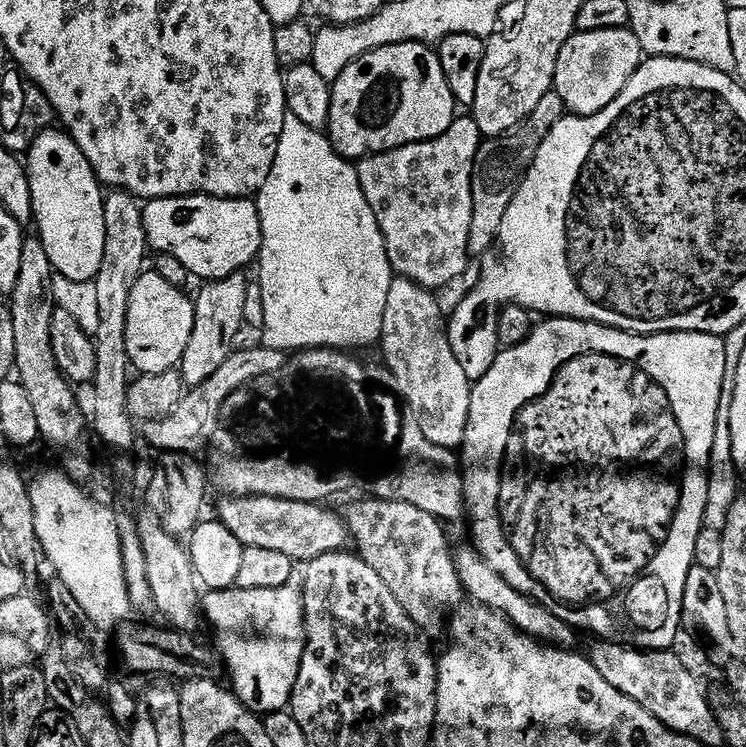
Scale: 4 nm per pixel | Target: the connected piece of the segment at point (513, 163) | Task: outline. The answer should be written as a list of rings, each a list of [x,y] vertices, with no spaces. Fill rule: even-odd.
[[[553,90],[546,94],[546,98],[542,98],[542,102],[538,102],[534,114],[526,117],[514,130],[510,130],[504,136],[485,139],[481,143],[474,158],[472,171],[474,214],[470,218],[469,257],[487,257],[497,247],[502,230],[502,218],[506,218],[506,210],[510,210],[514,194],[524,181],[524,175],[530,170],[546,134],[556,123],[563,120],[565,115],[566,109],[562,98]]]

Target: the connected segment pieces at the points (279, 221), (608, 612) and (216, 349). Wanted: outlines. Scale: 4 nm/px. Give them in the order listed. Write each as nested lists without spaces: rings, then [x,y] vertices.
[[[287,115],[282,126],[282,138],[278,142],[278,154],[274,154],[274,166],[270,166],[270,178],[255,193],[256,209],[262,222],[262,246],[258,257],[260,277],[258,283],[262,290],[264,310],[263,347],[273,348],[285,354],[295,354],[305,350],[330,348],[333,350],[356,350],[352,348],[368,348],[375,345],[382,334],[382,318],[386,318],[386,296],[390,294],[390,286],[394,273],[386,246],[382,238],[382,230],[378,226],[378,218],[374,218],[374,210],[370,210],[370,202],[366,202],[366,194],[362,194],[362,186],[358,182],[356,164],[349,162],[336,152],[336,147],[321,129],[305,126],[300,119]]]
[[[544,318],[533,327],[529,336],[520,345],[513,348],[505,348],[496,357],[494,366],[486,370],[482,379],[475,381],[472,386],[470,398],[470,414],[466,422],[466,434],[462,445],[462,471],[464,473],[464,506],[467,519],[473,520],[472,540],[477,552],[514,590],[526,594],[531,600],[538,601],[550,614],[558,614],[562,622],[566,622],[572,628],[581,633],[593,632],[593,637],[609,642],[631,646],[637,650],[668,650],[673,647],[676,635],[681,635],[682,598],[686,590],[686,578],[694,566],[694,546],[698,542],[698,534],[705,527],[704,511],[706,510],[706,494],[708,493],[708,463],[710,462],[710,450],[714,446],[714,426],[718,422],[718,402],[722,395],[722,380],[725,377],[726,346],[723,339],[711,336],[705,332],[653,332],[651,334],[637,334],[635,332],[623,332],[621,328],[607,328],[604,324],[594,324],[590,320],[570,320],[567,318]]]
[[[235,272],[221,280],[210,280],[203,285],[200,293],[195,293],[196,317],[194,334],[190,346],[180,359],[178,371],[189,389],[198,387],[206,378],[210,378],[226,358],[230,358],[237,347],[236,339],[240,331],[246,328],[246,294],[250,283],[244,272]]]

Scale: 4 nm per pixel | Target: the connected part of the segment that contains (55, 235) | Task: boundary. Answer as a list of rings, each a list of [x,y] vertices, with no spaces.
[[[67,131],[40,132],[26,153],[32,214],[53,269],[74,282],[95,281],[106,250],[105,189]]]

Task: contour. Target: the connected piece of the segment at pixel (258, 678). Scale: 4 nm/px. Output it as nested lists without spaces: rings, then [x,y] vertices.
[[[296,586],[274,590],[235,587],[223,588],[220,592],[209,591],[202,600],[202,616],[216,631],[215,647],[226,665],[226,672],[232,675],[230,688],[236,697],[257,714],[285,711],[292,703],[292,691],[298,682],[304,657],[304,598],[301,589]]]

